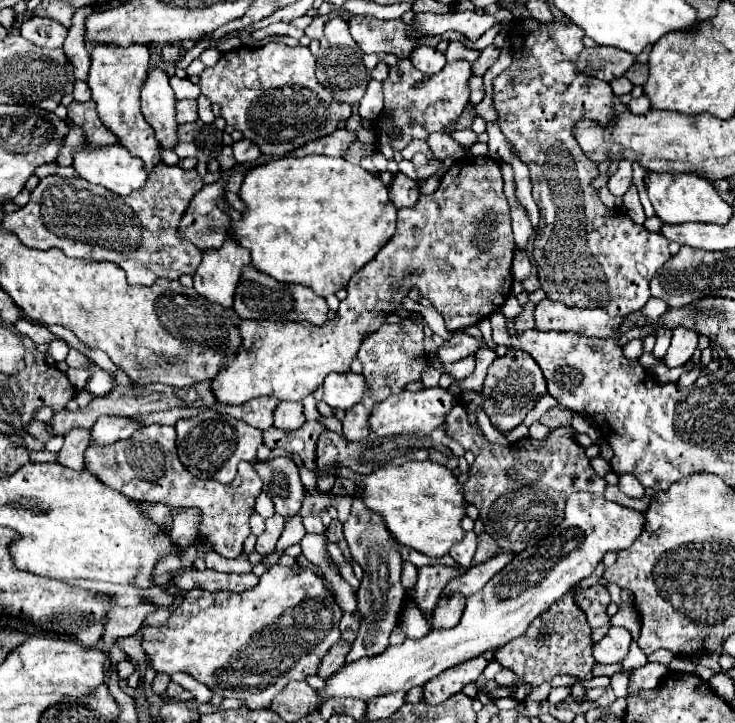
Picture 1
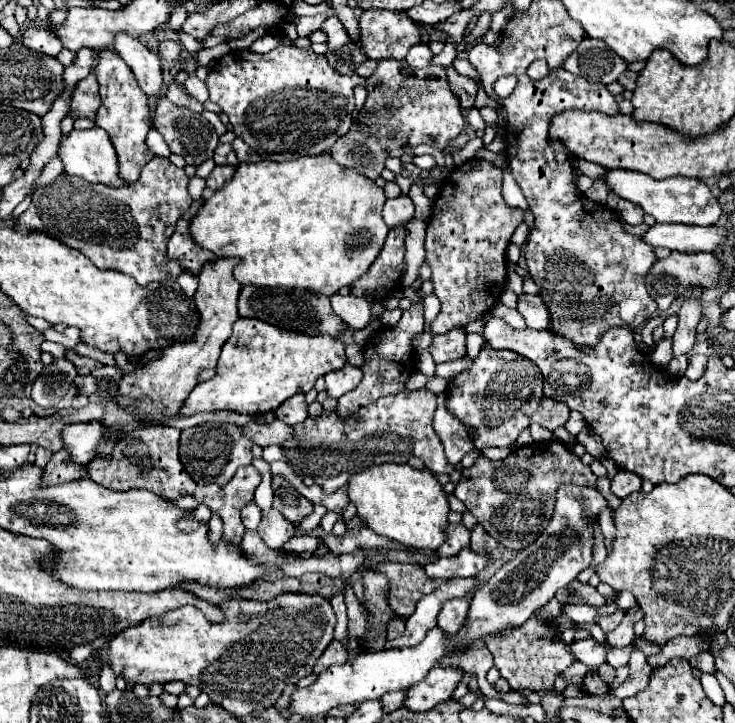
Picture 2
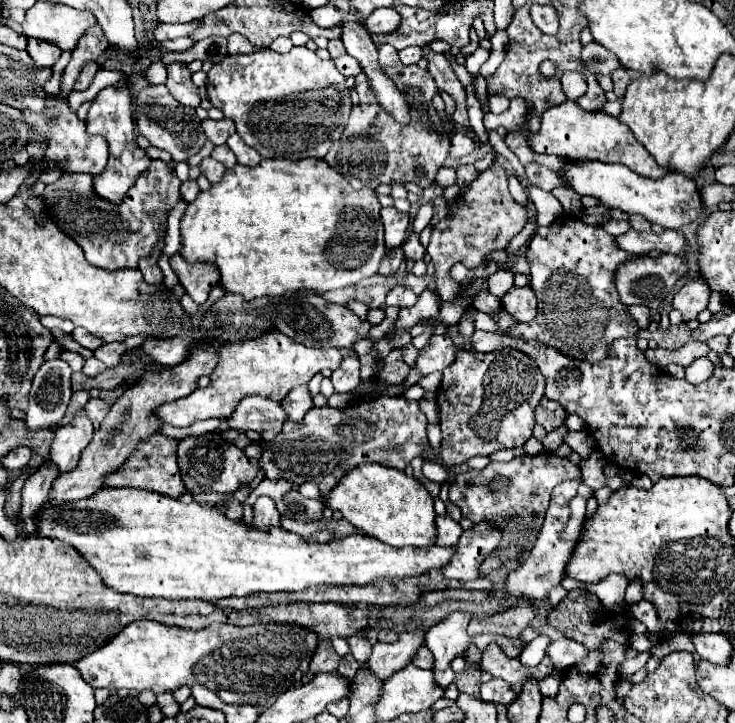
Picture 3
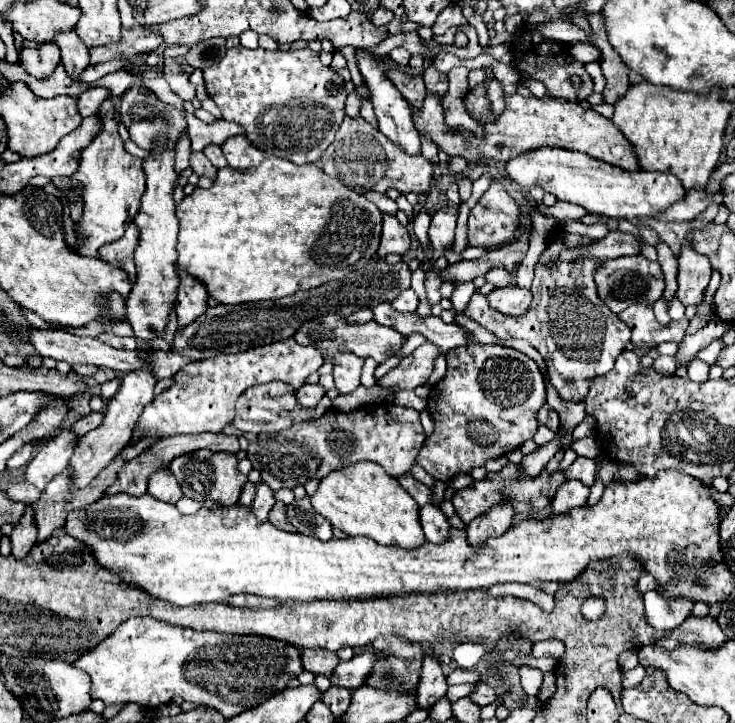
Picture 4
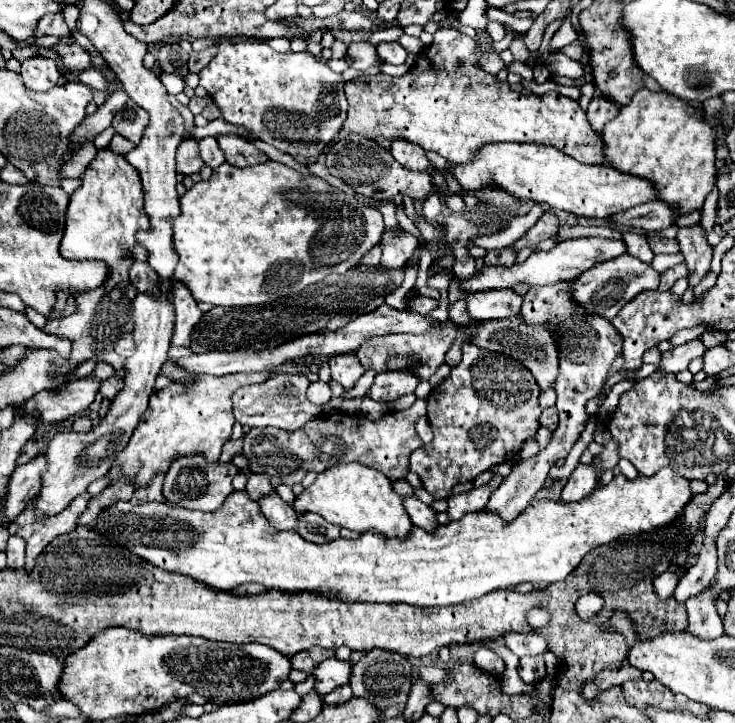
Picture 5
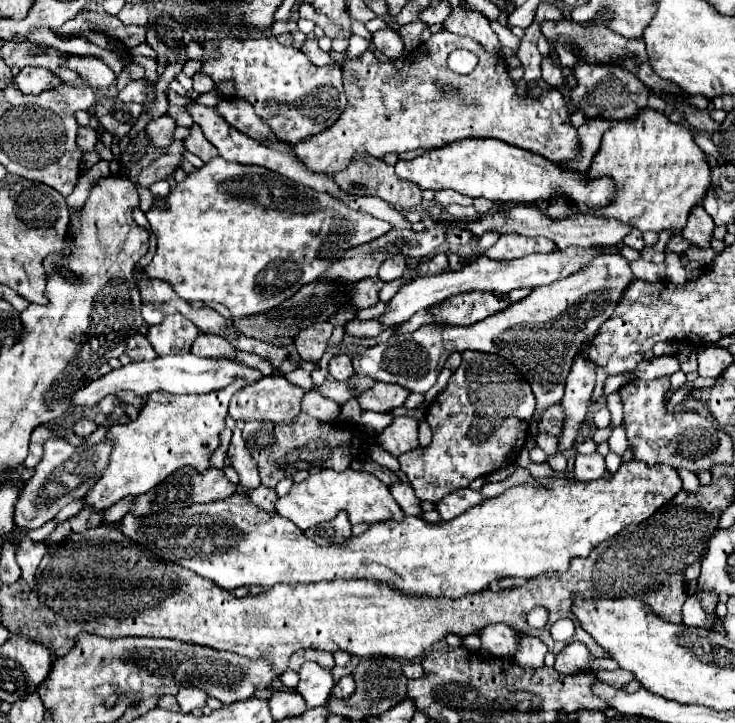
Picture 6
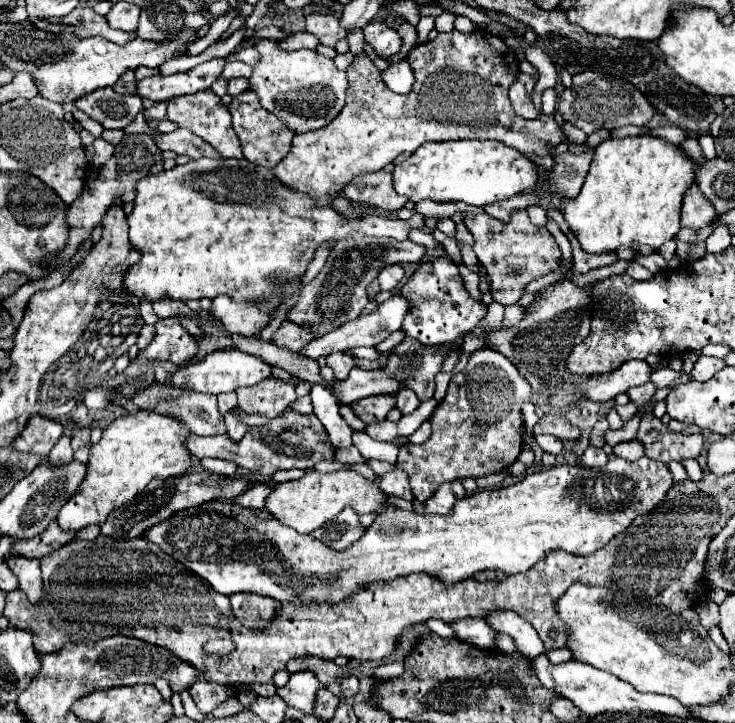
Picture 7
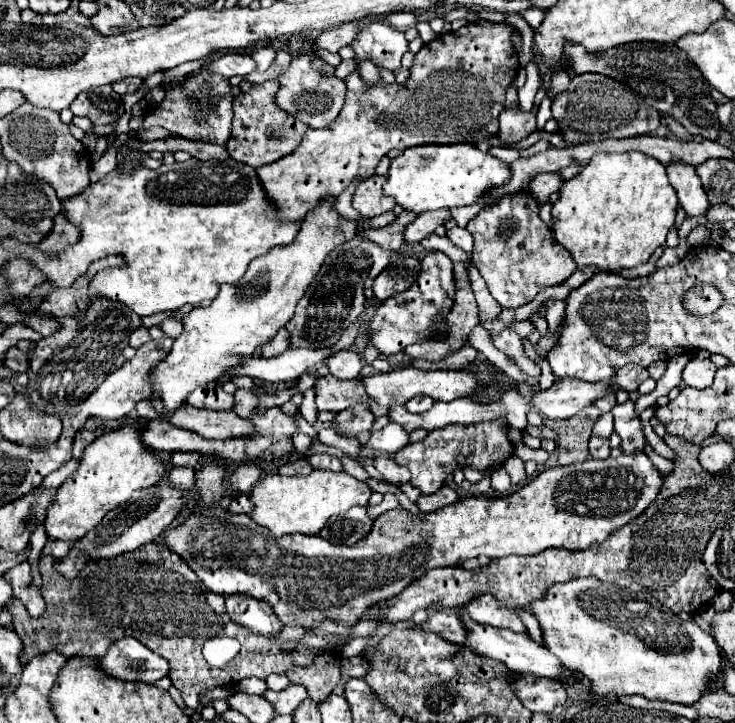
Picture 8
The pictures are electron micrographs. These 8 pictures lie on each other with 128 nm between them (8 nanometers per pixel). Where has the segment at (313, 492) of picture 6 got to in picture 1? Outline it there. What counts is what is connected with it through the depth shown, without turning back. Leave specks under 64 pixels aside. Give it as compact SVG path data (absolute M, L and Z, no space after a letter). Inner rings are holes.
M430 460L428 462L404 462L402 466L384 466L366 476L354 476L354 484L362 488L364 506L376 514L382 514L388 532L400 544L410 546L426 556L440 558L448 554L448 550L462 540L464 530L460 528L460 520L466 516L464 514L466 500L462 496L462 486L456 482L456 476L446 466L442 468L442 464L430 462Z

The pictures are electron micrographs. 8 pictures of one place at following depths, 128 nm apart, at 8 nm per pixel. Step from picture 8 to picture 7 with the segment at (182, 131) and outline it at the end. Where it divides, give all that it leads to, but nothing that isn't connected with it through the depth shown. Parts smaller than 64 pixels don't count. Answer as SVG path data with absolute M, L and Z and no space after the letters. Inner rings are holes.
M204 90L204 92L198 92L198 94L176 96L174 100L168 102L166 118L172 120L178 128L188 128L196 136L200 136L202 140L212 144L222 154L222 158L242 158L242 148L240 148L238 136L232 128L230 112L228 112L226 104L222 104L220 96L216 96L212 90Z

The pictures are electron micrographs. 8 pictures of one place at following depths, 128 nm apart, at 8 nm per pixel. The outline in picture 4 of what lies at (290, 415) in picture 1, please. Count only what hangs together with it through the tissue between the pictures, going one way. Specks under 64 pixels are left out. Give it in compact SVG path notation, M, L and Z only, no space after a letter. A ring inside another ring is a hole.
M304 384L298 390L298 402L304 404L304 408L314 408L322 400L322 396L326 396L326 390L322 388L322 384L316 384L316 386Z

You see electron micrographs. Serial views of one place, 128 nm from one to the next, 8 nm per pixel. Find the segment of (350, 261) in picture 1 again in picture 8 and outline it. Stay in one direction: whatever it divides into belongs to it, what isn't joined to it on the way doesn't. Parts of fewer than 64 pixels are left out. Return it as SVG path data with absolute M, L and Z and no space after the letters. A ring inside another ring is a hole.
M190 158L182 164L162 164L158 170L142 166L134 172L112 170L96 184L90 184L86 192L64 200L62 214L68 218L70 224L80 230L80 240L74 246L68 246L58 256L48 258L36 246L18 244L16 240L4 240L2 246L10 250L16 258L26 258L28 262L32 262L48 278L52 290L68 288L80 274L84 274L78 266L86 264L86 250L104 250L102 256L124 256L126 264L122 268L108 268L92 278L88 300L108 298L128 306L138 316L152 316L158 312L178 310L184 304L202 304L204 300L214 300L214 296L218 296L220 286L236 284L256 256L262 256L276 244L290 244L300 230L300 222L278 220L276 210L266 200L266 194L260 186L254 168L236 162L234 158L228 158L224 162L202 162ZM448 208L420 214L420 216L406 228L404 238L406 238L406 242L410 242L410 244L412 244L412 242L420 242L420 240L424 240L426 236L430 236L432 232L436 232L436 228L444 226L448 220L450 220L450 210L448 210Z

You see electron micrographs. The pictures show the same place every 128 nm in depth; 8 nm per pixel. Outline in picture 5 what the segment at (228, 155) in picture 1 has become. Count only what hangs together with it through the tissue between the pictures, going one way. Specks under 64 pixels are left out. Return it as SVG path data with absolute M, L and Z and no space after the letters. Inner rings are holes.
M212 136L200 140L200 156L210 168L216 168L224 162L224 154L222 154L216 138L212 138Z

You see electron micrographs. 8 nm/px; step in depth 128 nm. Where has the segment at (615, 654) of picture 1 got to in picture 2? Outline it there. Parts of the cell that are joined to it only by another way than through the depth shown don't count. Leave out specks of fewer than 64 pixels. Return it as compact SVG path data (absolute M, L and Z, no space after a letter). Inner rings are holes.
M624 618L622 624L620 624L614 632L606 634L608 644L610 644L610 646L616 646L616 648L626 648L626 646L630 646L630 644L634 642L634 630L632 630L632 628L634 628L634 624L630 624L630 620ZM592 638L574 640L570 644L570 652L574 652L574 660L578 660L594 670L606 662L606 648Z

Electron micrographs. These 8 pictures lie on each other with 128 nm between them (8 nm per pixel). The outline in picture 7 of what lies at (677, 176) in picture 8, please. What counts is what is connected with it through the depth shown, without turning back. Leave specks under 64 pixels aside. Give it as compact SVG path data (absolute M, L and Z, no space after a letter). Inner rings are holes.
M692 184L682 200L682 220L680 224L684 228L692 228L692 230L700 230L704 228L708 222L712 222L714 218L714 206L710 204L710 200L706 200L706 196L702 196L702 192L698 192L698 186Z

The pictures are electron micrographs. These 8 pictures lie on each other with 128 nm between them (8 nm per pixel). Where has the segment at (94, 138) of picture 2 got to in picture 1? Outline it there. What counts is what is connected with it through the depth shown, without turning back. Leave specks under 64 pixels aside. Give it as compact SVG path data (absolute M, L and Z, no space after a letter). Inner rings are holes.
M120 144L104 146L104 148L98 148L98 150L90 150L90 148L84 146L82 150L74 152L72 166L76 170L76 176L88 180L90 184L104 186L110 192L120 194L120 196L128 196L132 190L140 190L146 184L146 178L148 178L144 162L140 158L130 156L130 152L126 152L126 148L122 148Z

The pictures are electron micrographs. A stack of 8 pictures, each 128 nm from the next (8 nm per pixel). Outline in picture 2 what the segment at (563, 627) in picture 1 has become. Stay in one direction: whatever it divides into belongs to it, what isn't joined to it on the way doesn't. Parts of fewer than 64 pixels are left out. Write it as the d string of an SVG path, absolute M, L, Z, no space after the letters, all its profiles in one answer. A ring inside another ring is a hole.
M530 618L522 628L510 630L506 632L506 636L490 636L490 640L484 642L490 644L494 666L498 668L500 676L506 678L510 688L516 692L550 692L554 678L574 662L574 658L568 654L570 644L564 644L560 640L560 634L550 622L542 622L538 618ZM586 674L586 690L592 696L604 696L608 692L608 684L604 680L600 680L600 676L596 676L596 674Z

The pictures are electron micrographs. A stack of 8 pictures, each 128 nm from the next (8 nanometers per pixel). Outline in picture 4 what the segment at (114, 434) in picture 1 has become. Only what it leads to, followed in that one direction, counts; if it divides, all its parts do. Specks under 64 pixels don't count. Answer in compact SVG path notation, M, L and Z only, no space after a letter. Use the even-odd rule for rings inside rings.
M64 428L58 436L50 438L26 466L24 480L34 484L38 490L44 490L46 484L66 470L70 456L74 454L76 434L70 428Z

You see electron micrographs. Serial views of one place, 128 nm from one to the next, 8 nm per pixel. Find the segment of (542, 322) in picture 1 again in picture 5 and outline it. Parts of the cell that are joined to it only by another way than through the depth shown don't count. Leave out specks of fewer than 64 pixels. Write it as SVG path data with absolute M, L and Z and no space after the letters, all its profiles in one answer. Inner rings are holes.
M488 290L466 296L466 312L474 320L508 318L520 312L522 296L512 290Z

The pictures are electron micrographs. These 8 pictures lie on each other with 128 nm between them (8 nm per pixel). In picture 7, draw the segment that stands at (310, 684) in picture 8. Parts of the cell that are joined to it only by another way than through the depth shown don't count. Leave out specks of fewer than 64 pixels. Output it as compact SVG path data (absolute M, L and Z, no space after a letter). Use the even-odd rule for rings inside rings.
M302 656L302 658L294 658L288 662L286 670L290 674L296 672L314 672L314 676L318 676L318 680L322 682L322 686L328 686L330 682L334 682L336 678L342 676L342 668L336 666L332 660L322 660L318 656Z

